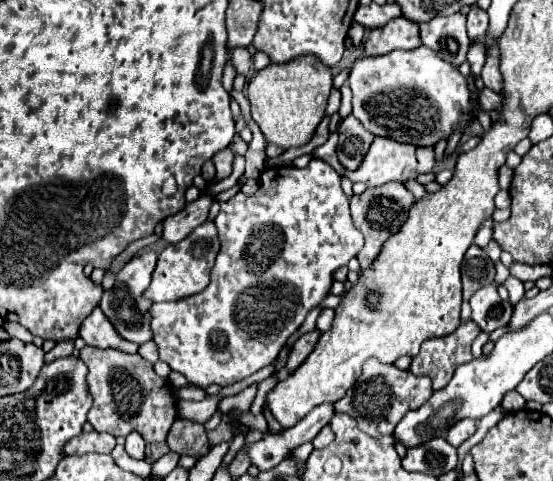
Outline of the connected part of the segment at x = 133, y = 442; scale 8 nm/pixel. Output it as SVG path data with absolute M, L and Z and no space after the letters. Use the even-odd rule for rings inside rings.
M130 432L126 436L126 452L132 456L132 458L144 458L144 448L146 448L146 442L144 438L138 434L138 432Z

